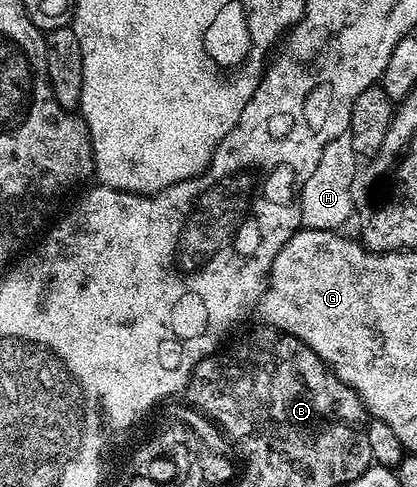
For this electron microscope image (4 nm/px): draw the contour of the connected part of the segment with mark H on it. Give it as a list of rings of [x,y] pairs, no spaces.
[[[339,134],[327,146],[323,146],[323,154],[319,154],[319,166],[307,178],[301,187],[299,199],[296,201],[298,210],[301,211],[301,228],[323,230],[324,232],[337,232],[354,215],[353,186],[359,176],[359,157],[355,146],[351,146],[351,134]]]

